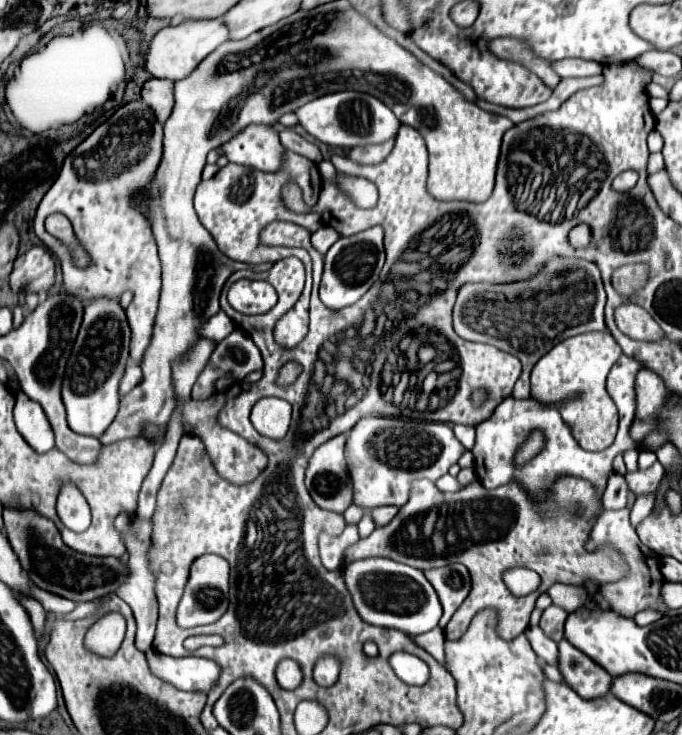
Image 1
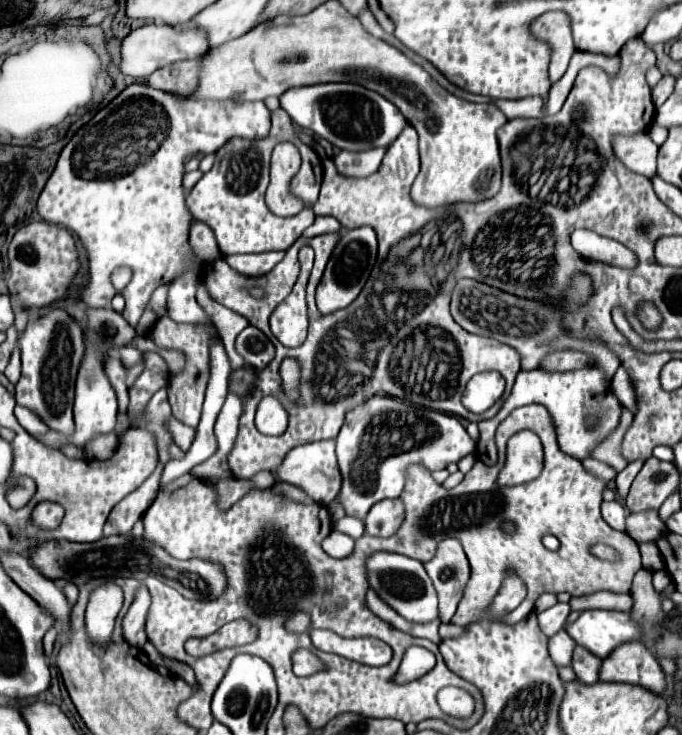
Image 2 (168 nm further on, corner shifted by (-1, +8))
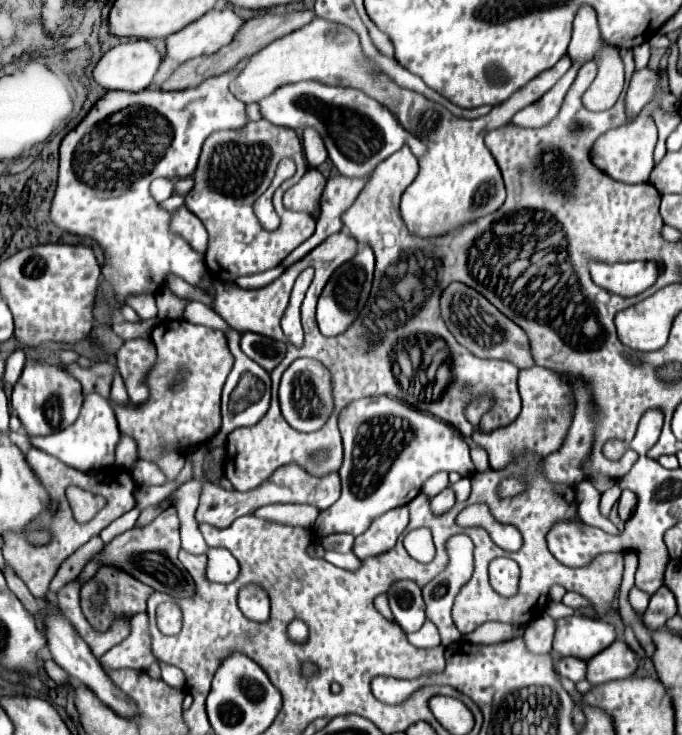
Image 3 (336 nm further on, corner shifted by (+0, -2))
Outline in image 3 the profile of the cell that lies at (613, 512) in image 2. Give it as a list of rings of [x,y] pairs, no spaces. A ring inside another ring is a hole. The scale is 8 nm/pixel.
[[[614,484],[612,488],[608,488],[608,490],[602,494],[602,500],[600,500],[600,512],[602,512],[602,516],[608,516],[610,508],[618,502],[620,494],[622,494],[622,488],[620,488],[618,484]]]

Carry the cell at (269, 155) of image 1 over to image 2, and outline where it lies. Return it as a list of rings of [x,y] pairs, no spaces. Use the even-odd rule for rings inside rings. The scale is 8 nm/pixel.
[[[147,84],[127,86],[113,102],[101,108],[63,148],[53,174],[49,176],[39,200],[39,216],[61,228],[71,230],[87,250],[89,258],[89,278],[79,300],[93,308],[107,308],[115,296],[111,284],[111,274],[119,266],[127,266],[133,272],[131,282],[121,292],[125,298],[123,316],[135,328],[153,290],[183,270],[187,258],[187,236],[191,212],[185,204],[185,192],[181,186],[183,180],[183,160],[199,150],[203,154],[213,154],[231,138],[261,140],[269,134],[271,112],[263,102],[211,102],[211,100],[193,100],[179,98],[155,90]]]

